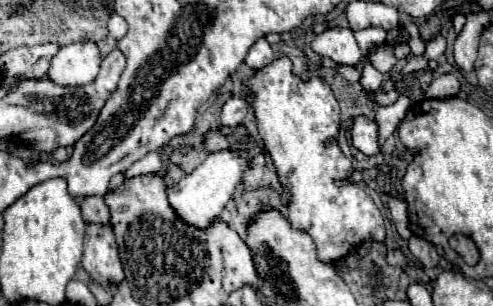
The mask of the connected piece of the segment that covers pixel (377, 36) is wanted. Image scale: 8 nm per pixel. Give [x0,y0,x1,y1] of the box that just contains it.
[355,27,385,53]

